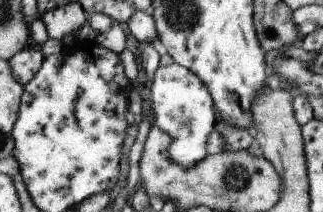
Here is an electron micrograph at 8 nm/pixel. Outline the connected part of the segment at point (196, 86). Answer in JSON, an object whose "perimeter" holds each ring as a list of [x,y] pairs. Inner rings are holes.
{"perimeter":[[[173,62],[168,66],[160,66],[151,84],[151,109],[155,117],[155,125],[164,132],[170,132],[172,146],[170,156],[182,168],[194,168],[204,161],[208,154],[208,140],[216,129],[219,112],[209,86],[190,69]]]}

